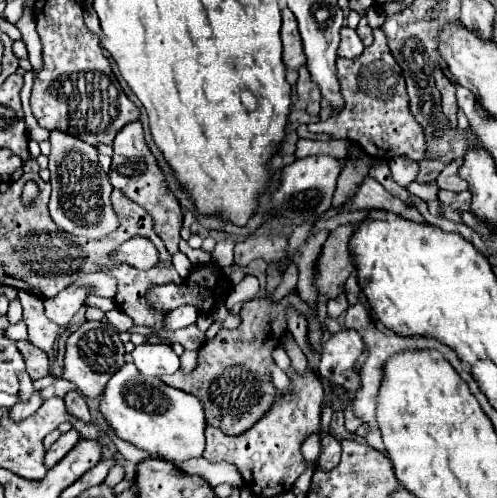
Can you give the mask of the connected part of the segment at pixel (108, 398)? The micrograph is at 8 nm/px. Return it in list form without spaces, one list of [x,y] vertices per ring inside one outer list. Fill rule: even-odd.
[[[126,363],[120,368],[120,372],[116,372],[108,380],[102,392],[100,412],[118,438],[142,450],[160,454],[174,462],[202,456],[204,452],[206,418],[200,400],[196,396],[166,386],[154,376],[139,376],[133,363]]]

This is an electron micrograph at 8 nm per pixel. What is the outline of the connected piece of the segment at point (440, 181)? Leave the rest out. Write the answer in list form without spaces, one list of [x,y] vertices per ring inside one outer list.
[[[454,160],[454,162],[450,162],[442,170],[442,174],[436,180],[440,190],[449,190],[458,193],[468,189],[468,183],[464,182],[462,178],[458,178],[458,168],[462,166],[462,162],[464,160]]]

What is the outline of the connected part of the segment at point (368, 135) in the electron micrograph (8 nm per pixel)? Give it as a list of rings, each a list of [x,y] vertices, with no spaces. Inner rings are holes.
[[[376,28],[372,46],[364,48],[358,58],[338,58],[336,72],[344,98],[342,112],[326,122],[320,120],[316,124],[308,124],[308,130],[312,134],[328,134],[332,138],[354,142],[372,158],[388,160],[394,156],[408,156],[420,162],[424,158],[424,134],[408,110],[408,94],[402,70],[388,50],[384,32]]]

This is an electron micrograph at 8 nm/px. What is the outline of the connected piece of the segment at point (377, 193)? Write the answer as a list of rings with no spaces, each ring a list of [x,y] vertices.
[[[370,176],[364,178],[358,194],[346,204],[344,210],[346,212],[350,212],[350,210],[386,210],[386,212],[394,212],[406,220],[412,220],[412,222],[424,220],[424,216],[420,212],[416,212],[414,208],[408,208],[402,200],[388,194],[384,190],[384,186],[378,184]]]

